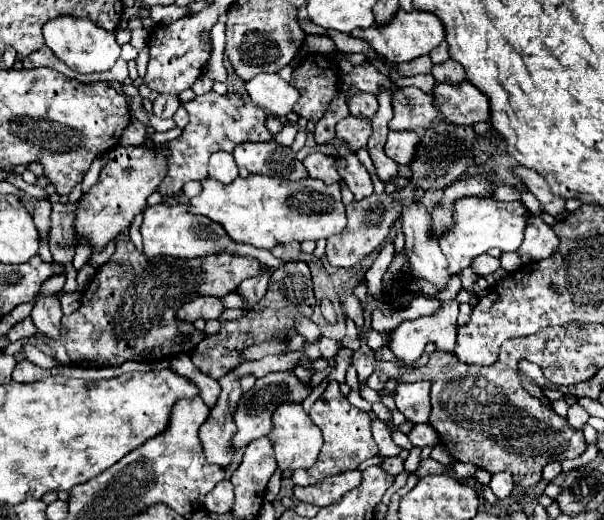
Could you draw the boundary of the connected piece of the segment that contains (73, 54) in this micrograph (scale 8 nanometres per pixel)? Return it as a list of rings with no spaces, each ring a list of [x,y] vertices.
[[[57,16],[49,20],[43,26],[43,38],[45,44],[53,50],[53,54],[65,62],[71,70],[77,70],[81,74],[93,74],[93,72],[105,72],[111,70],[115,60],[119,58],[119,44],[115,42],[115,34],[99,28],[87,18],[75,18],[75,16]]]

